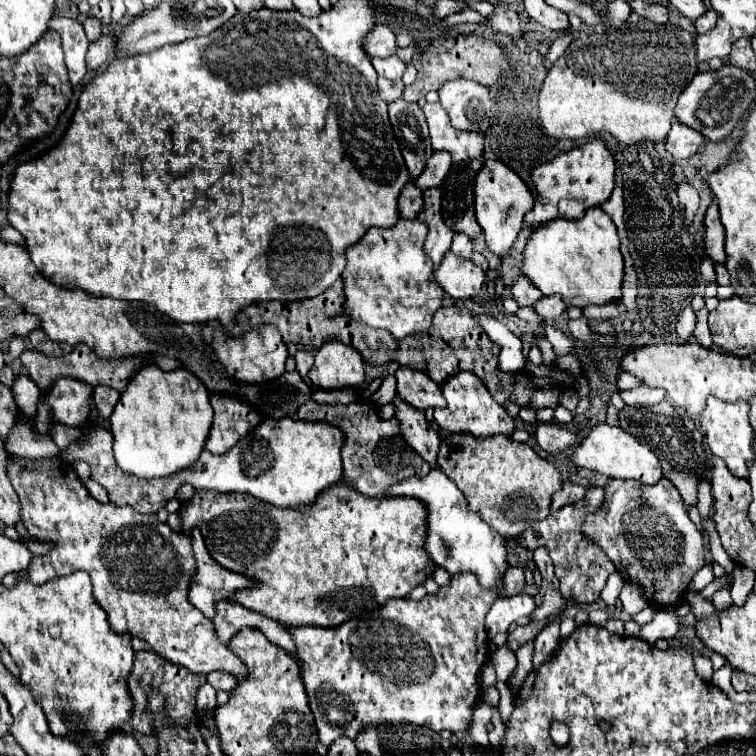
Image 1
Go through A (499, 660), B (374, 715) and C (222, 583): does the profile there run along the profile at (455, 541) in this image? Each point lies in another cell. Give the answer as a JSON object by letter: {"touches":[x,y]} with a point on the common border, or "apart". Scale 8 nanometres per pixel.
{"A":"apart","B":{"touches":[477,578]},"C":"apart"}

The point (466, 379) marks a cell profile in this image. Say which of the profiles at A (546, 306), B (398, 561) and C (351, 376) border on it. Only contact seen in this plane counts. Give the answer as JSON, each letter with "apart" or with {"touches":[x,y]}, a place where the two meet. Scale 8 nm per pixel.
{"A":"apart","B":"apart","C":"apart"}

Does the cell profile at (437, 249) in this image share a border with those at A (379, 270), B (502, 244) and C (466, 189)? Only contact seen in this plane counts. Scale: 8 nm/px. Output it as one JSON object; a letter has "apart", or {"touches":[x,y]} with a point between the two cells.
{"A":{"touches":[425,240]},"B":"apart","C":{"touches":[448,227]}}

